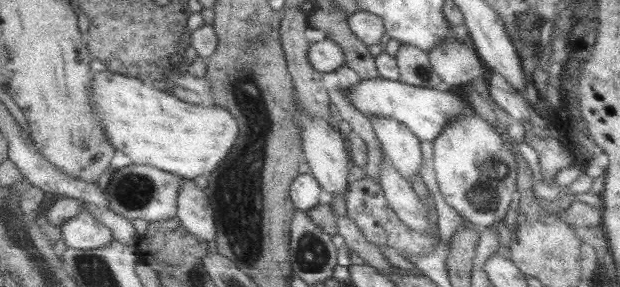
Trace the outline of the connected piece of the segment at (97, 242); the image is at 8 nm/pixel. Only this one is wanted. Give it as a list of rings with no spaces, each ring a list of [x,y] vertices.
[[[80,211],[74,218],[68,219],[61,226],[61,231],[69,247],[82,250],[102,248],[114,240],[112,230],[88,211]]]

